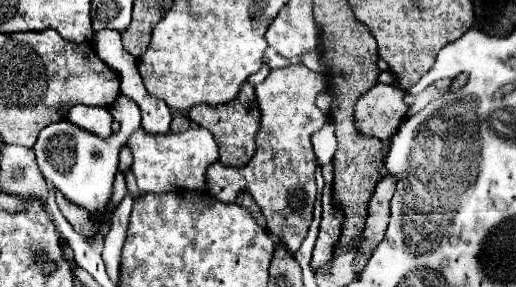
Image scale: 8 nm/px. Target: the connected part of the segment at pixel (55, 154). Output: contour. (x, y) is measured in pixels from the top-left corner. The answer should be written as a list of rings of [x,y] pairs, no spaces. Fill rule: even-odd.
[[[130,100],[130,120],[124,122],[124,126],[116,134],[110,134],[108,138],[100,138],[68,120],[50,124],[40,132],[34,144],[38,166],[44,178],[54,188],[58,188],[72,204],[84,208],[94,220],[108,222],[110,220],[108,202],[112,196],[114,176],[118,172],[118,154],[120,148],[126,144],[128,136],[138,126],[140,126],[140,108],[138,104],[134,104],[134,100]]]

